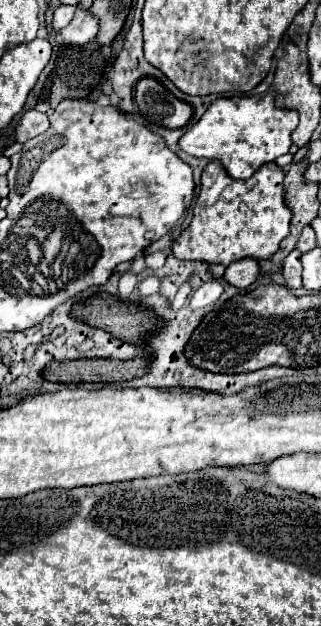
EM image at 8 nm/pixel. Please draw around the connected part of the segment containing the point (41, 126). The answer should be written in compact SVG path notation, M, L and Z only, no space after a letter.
M28 110L28 112L24 112L24 116L16 128L16 140L26 142L38 134L44 134L48 130L48 124L50 124L50 120L46 114L40 114L36 110Z

